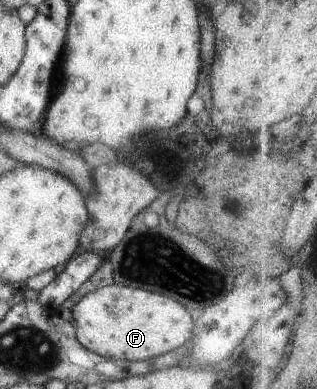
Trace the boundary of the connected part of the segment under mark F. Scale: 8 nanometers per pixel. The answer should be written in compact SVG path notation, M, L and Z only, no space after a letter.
M114 284L84 293L71 307L71 314L77 340L86 350L126 361L156 358L174 348L182 351L191 337L195 318L194 313L190 315L180 303L164 295Z

